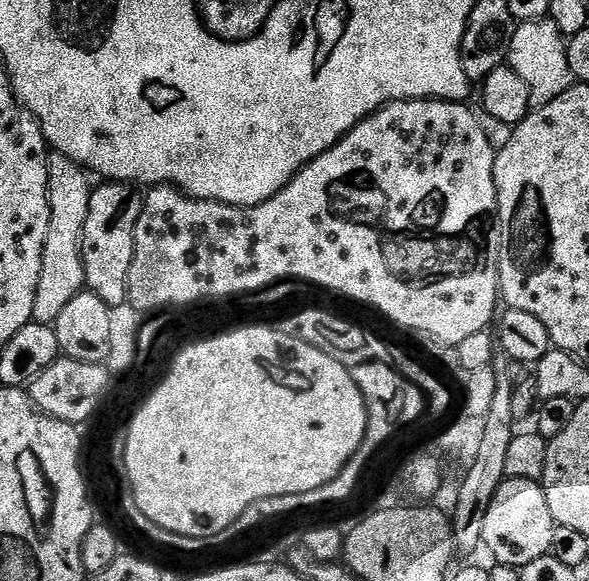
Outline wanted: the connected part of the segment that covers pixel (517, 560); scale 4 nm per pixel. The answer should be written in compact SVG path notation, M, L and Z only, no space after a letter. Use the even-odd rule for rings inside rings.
M507 479L495 491L491 507L487 507L487 519L483 523L481 536L484 548L489 548L492 559L499 565L535 563L535 559L546 556L551 547L555 522L551 507L547 507L547 495L536 481L527 479Z

